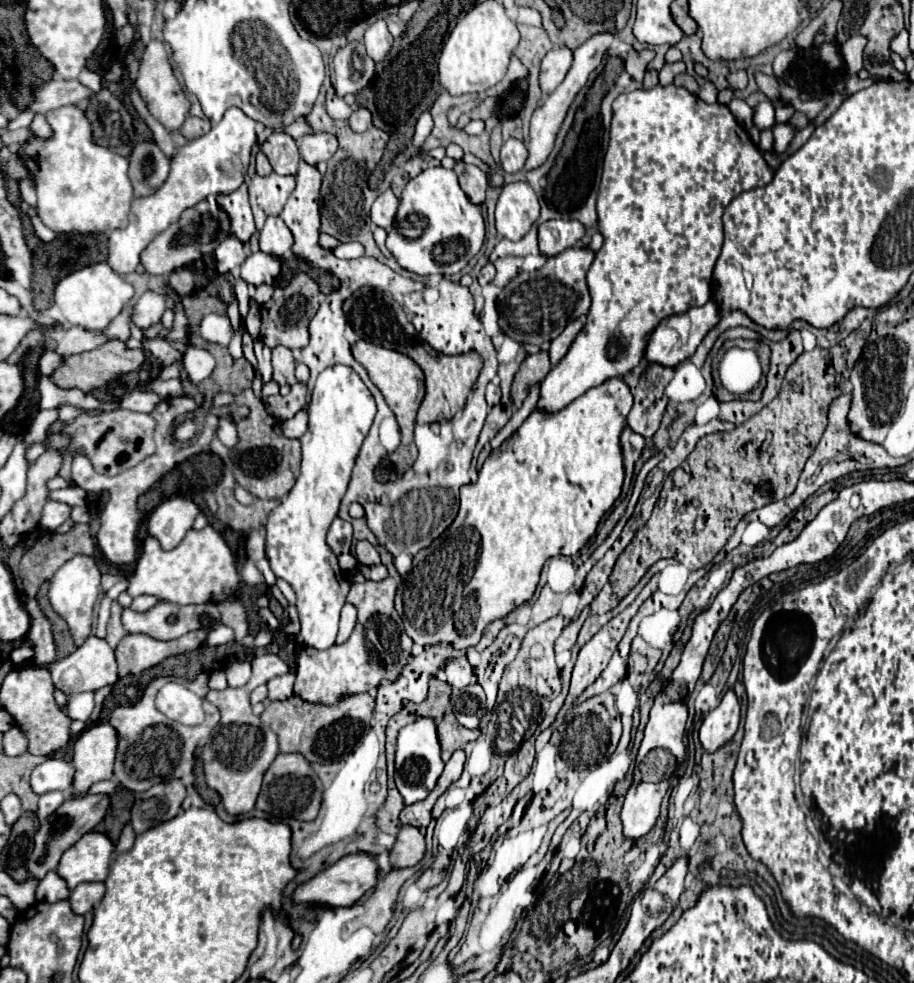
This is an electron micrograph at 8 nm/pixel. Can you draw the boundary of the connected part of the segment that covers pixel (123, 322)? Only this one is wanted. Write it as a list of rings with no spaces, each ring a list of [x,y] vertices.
[[[126,308],[124,312],[120,312],[120,316],[116,316],[116,320],[112,320],[112,324],[104,330],[108,334],[108,338],[118,338],[118,340],[128,340],[130,338],[130,328],[128,328],[128,320],[130,320],[130,310]]]

